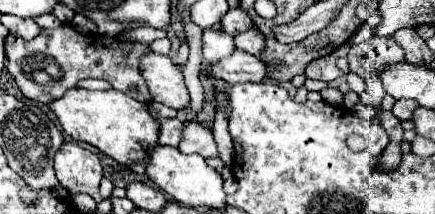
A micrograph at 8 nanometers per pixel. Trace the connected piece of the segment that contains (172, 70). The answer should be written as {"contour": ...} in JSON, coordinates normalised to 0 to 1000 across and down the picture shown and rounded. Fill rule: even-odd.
{"contour":[[[354,243],[331,252],[322,271],[322,336],[340,393],[354,477],[368,477],[405,514],[432,495],[437,449],[423,393],[423,355],[386,262],[368,262]]]}

